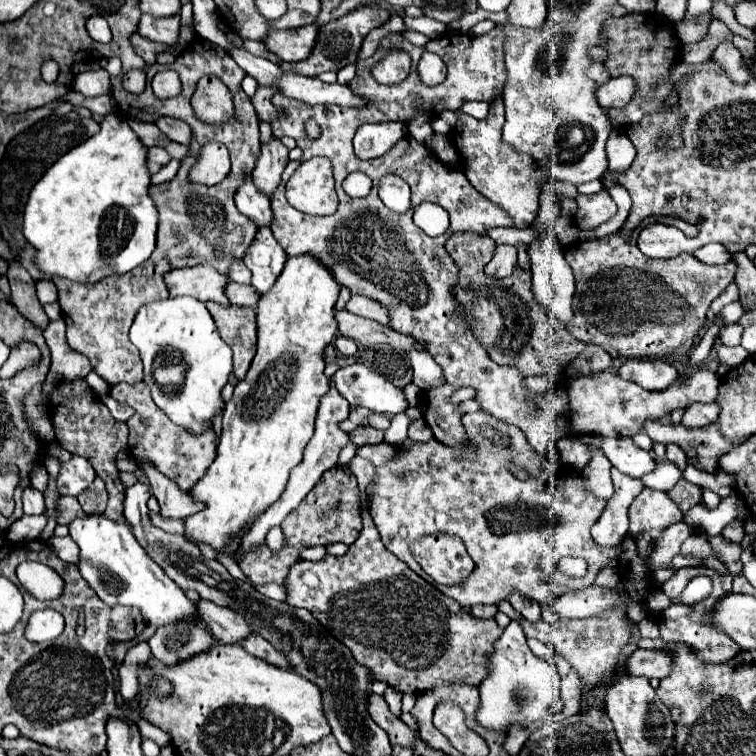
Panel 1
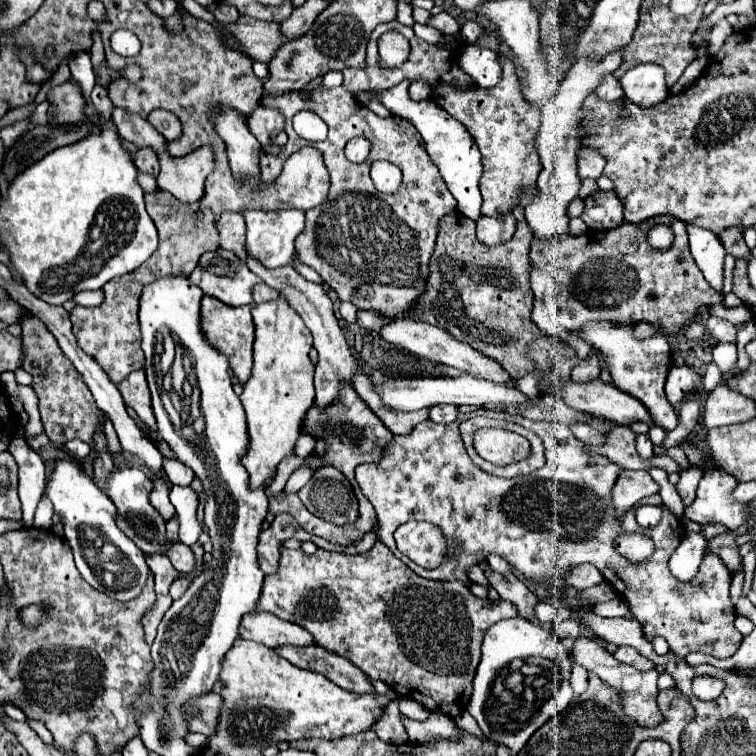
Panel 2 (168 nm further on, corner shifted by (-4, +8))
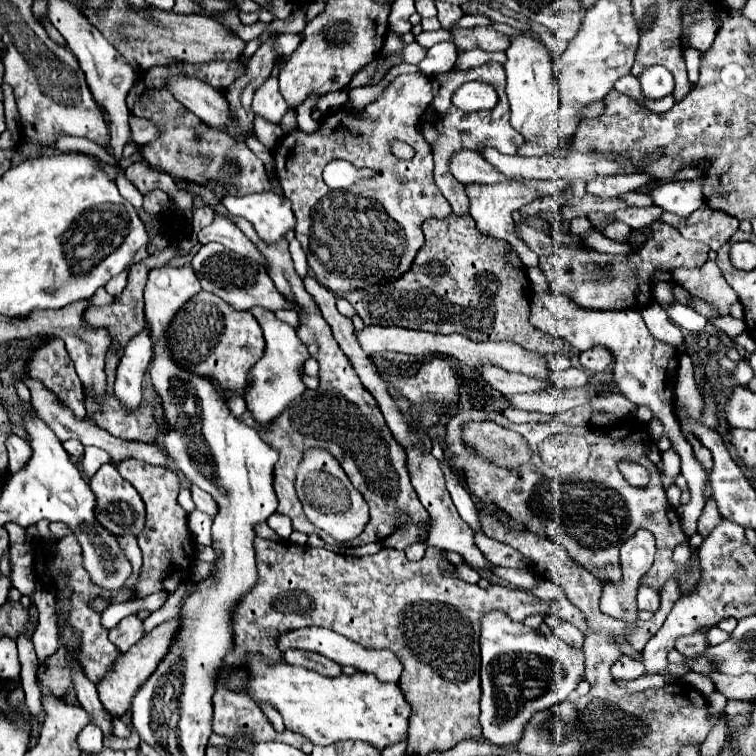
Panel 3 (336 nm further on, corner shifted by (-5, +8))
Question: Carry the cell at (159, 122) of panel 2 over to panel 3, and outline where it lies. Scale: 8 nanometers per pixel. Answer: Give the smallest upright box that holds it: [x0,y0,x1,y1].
[129,115,155,147]

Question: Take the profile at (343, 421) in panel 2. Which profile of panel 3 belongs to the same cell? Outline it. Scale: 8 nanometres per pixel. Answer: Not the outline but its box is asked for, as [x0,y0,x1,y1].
[215,205,429,547]

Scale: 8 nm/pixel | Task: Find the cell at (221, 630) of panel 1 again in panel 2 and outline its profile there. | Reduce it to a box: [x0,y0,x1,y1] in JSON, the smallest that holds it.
[240,611,314,647]

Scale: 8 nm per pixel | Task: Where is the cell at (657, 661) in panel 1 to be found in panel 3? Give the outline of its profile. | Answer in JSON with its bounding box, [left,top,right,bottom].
[611,655,645,681]

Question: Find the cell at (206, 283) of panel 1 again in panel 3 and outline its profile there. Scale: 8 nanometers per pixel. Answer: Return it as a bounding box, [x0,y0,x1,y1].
[191,243,297,311]

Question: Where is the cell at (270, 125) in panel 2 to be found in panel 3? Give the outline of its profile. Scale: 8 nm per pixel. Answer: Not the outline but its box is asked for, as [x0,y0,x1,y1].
[253,75,289,123]

